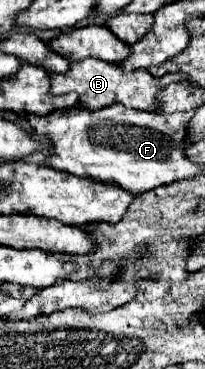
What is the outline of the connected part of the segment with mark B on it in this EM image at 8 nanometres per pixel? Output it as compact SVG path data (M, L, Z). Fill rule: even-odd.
M85 59L83 63L71 63L71 71L67 75L51 75L51 93L63 95L69 91L75 91L79 95L79 103L87 109L103 109L115 103L125 105L127 109L141 109L141 111L155 111L159 109L159 99L157 93L165 89L171 81L181 81L185 79L183 73L175 75L165 75L161 79L151 77L149 71L123 71L117 65L109 65L97 59Z

